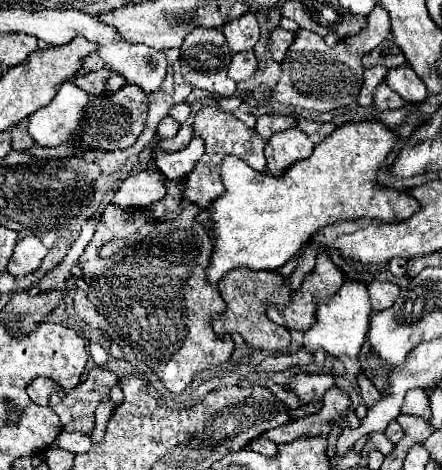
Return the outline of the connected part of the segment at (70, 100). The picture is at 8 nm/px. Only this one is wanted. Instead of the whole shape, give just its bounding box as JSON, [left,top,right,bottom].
[28,81,86,147]

